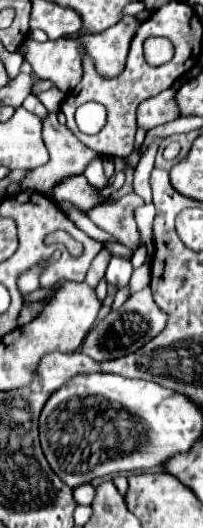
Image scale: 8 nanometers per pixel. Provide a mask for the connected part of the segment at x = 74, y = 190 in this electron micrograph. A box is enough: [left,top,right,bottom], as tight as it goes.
[51,174,105,210]

